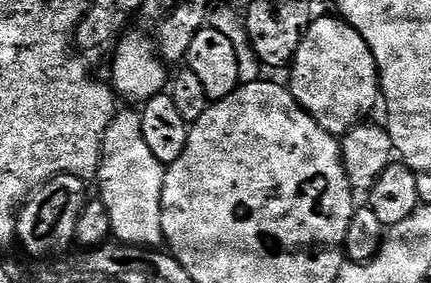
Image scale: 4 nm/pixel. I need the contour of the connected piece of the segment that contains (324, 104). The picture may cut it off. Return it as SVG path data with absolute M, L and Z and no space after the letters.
M315 17L311 21L289 67L288 89L303 110L329 134L341 136L359 125L374 105L379 105L380 87L376 60L360 32L352 29L341 17L333 17Z

